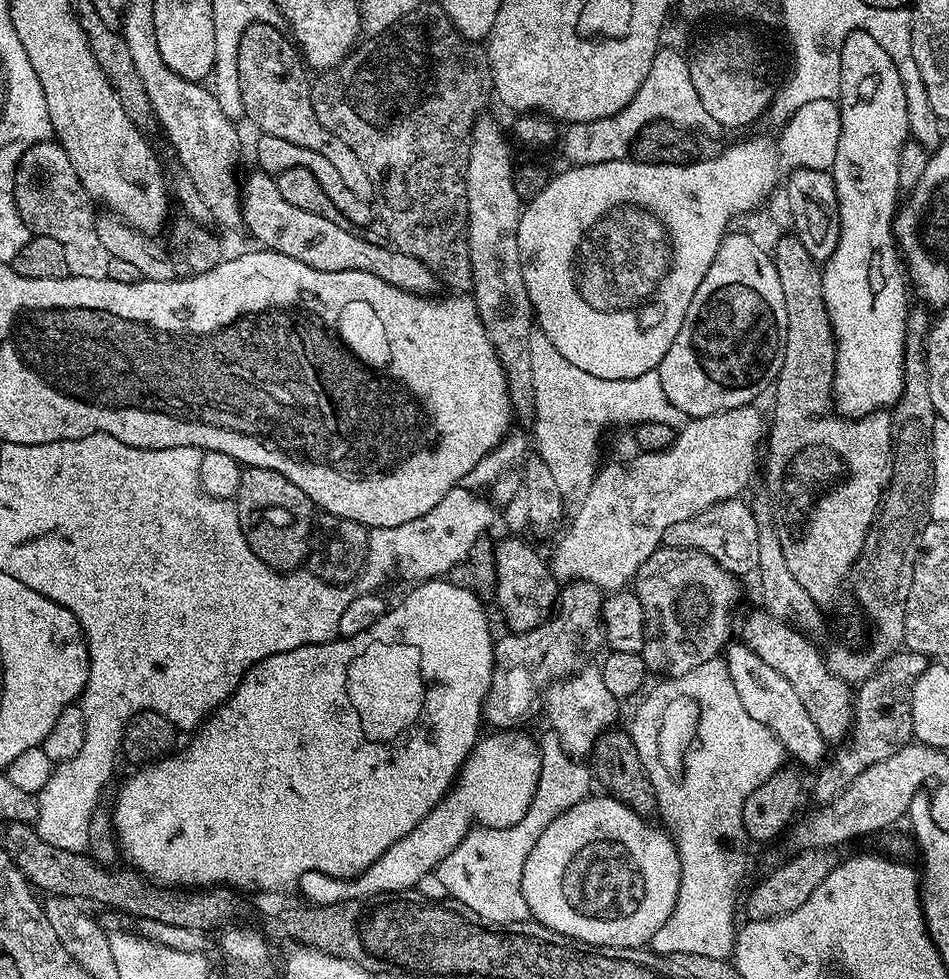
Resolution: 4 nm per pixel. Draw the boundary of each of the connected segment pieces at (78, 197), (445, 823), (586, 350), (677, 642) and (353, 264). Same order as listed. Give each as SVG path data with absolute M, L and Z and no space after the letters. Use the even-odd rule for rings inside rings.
M46 139L41 144L30 146L30 150L24 152L23 158L16 166L16 205L20 211L20 217L26 221L35 235L58 238L58 242L62 242L62 250L66 250L69 276L108 279L112 255L106 250L106 246L102 246L102 241L98 238L97 209L92 209L94 201L82 186L82 182L78 182L78 174L74 174L74 166L70 166L70 158L66 158L66 150L62 150L60 144Z
M496 730L481 735L460 768L460 773L452 781L451 788L434 806L434 810L430 810L430 814L426 814L426 818L422 818L422 822L418 822L418 826L406 834L406 838L398 838L398 842L394 842L394 846L390 846L390 850L386 850L386 854L382 854L374 866L351 880L336 880L321 872L307 872L299 882L298 892L313 905L339 906L350 900L375 898L385 892L415 889L426 874L435 872L474 826L509 828L522 822L536 797L539 781L540 746L524 730Z
M823 100L822 102L806 102L806 106L802 106L802 110L798 110L792 118L785 122L783 127L775 134L776 140L771 140L768 136L756 136L753 140L740 140L737 144L732 144L729 148L721 150L717 156L712 156L709 160L697 158L690 164L642 164L635 159L627 160L611 160L610 162L598 162L597 164L577 164L575 166L565 167L565 172L560 172L551 177L548 185L541 190L537 196L531 197L523 205L520 221L518 222L518 250L520 251L520 261L522 262L522 278L526 282L526 290L530 294L530 302L532 303L532 311L534 313L535 323L538 325L539 331L546 334L546 338L550 338L550 342L554 342L554 346L558 346L558 351L562 354L562 358L567 358L569 362L574 362L574 366L578 366L581 370L586 370L586 374L594 374L594 378L610 378L611 380L629 380L630 378L638 378L642 374L659 369L662 358L666 358L666 350L670 350L670 342L674 342L674 338L678 334L678 330L682 326L682 322L686 318L686 310L690 306L690 302L694 298L694 290L698 290L698 286L702 286L702 278L706 278L706 270L710 270L710 262L714 262L714 254L718 252L718 246L729 231L732 219L743 217L745 214L760 208L777 191L776 183L783 181L795 168L809 168L810 170L822 170L823 172L831 169L834 162L834 154L838 154L838 138L840 137L840 105L836 100Z
M661 546L654 554L650 554L634 577L634 591L644 611L646 635L642 655L649 673L661 672L659 675L664 678L681 676L717 659L733 639L732 611L740 600L740 584L741 581L721 564L714 562L714 558L692 548Z
M259 170L253 173L242 184L242 224L245 229L248 227L249 234L260 243L257 245L261 249L286 254L298 262L306 262L306 266L314 266L314 270L358 270L362 274L374 274L374 278L382 278L382 282L390 282L390 286L398 286L420 296L435 293L432 291L438 288L436 275L418 262L418 258L410 258L410 254L402 254L387 243L375 244L367 240L367 235L350 234L350 230L342 230L342 226L330 222L330 218L298 210L298 206L285 202L282 194L278 194L273 177Z

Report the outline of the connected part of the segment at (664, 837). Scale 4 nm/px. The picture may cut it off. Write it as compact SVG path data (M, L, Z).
M593 794L588 799L570 806L570 810L566 810L558 818L554 818L554 822L550 822L550 826L542 830L542 838L534 842L534 850L526 858L526 866L522 866L522 894L526 898L529 917L535 923L546 926L551 932L557 932L571 940L591 945L593 948L644 948L651 945L654 934L662 930L662 922L670 918L674 910L674 902L678 902L680 855L676 849L676 841L671 835L663 827L655 828L654 825L648 823L652 822L607 794Z

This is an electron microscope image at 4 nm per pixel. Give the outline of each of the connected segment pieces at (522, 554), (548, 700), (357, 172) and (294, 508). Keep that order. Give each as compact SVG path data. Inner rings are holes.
M504 540L495 545L494 551L496 604L511 631L528 632L553 615L558 604L558 581L552 575L549 561L545 557L543 560L524 540Z
M581 667L575 674L556 681L547 689L542 700L546 712L548 708L548 720L552 723L551 731L573 758L591 757L596 739L615 725L612 723L619 718L622 708L621 701L616 700L614 694L610 694L610 690L606 690L606 682L602 682L599 667L588 667Z
M251 24L242 36L238 52L238 80L242 86L244 116L252 119L263 135L282 138L285 142L294 142L294 146L306 146L306 150L322 154L322 158L327 158L334 170L342 174L342 182L346 182L353 194L371 201L374 193L366 166L362 166L358 154L354 154L338 134L326 130L326 126L318 122L312 101L313 81L310 76L308 80L309 69L297 45L278 29L276 24Z
M249 468L242 471L242 482L234 498L238 522L250 550L266 566L276 572L294 572L307 559L314 535L314 505L290 478L269 468Z

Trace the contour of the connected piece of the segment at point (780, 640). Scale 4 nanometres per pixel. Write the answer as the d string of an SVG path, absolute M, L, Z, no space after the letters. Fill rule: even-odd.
M766 610L759 611L749 614L744 624L743 643L794 686L795 693L802 698L807 713L826 741L847 741L854 723L854 692L848 681L838 678L828 669L822 652L820 656L819 650L807 640L809 637L803 631L777 616L771 616Z

